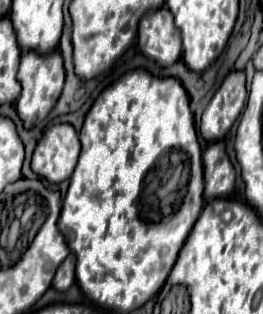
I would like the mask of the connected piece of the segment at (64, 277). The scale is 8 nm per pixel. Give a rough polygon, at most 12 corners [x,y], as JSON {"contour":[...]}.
{"contour":[[70,253],[56,269],[52,287],[66,291],[74,283],[76,255]]}

